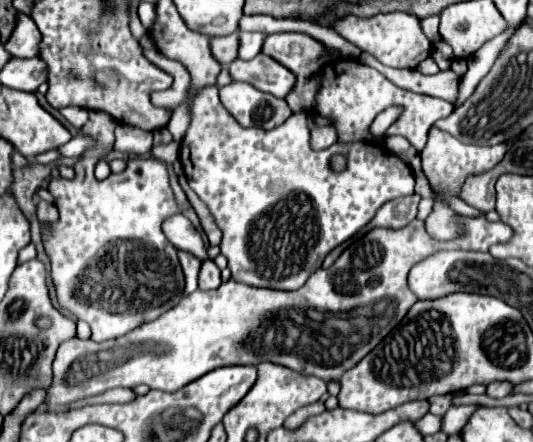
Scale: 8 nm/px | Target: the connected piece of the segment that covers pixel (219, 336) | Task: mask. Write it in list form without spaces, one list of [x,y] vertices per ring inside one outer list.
[[[456,214],[456,224],[462,228],[462,234],[446,242],[430,238],[424,222],[418,218],[398,230],[372,228],[362,238],[354,240],[330,268],[316,270],[298,290],[264,290],[228,280],[216,290],[196,290],[192,296],[184,296],[176,308],[170,308],[158,320],[146,322],[116,340],[96,344],[92,340],[72,338],[58,348],[54,360],[54,382],[48,390],[50,398],[46,398],[50,412],[66,412],[68,404],[80,398],[102,394],[116,386],[134,388],[136,384],[146,384],[162,392],[176,392],[214,368],[234,364],[256,366],[258,362],[272,362],[322,380],[340,380],[340,376],[352,368],[352,364],[358,364],[374,346],[378,346],[378,342],[408,314],[412,304],[418,302],[416,294],[410,292],[406,282],[406,276],[416,262],[424,260],[436,250],[486,252],[492,244],[506,242],[512,236],[512,228],[500,222],[488,222],[484,216],[468,218]]]

